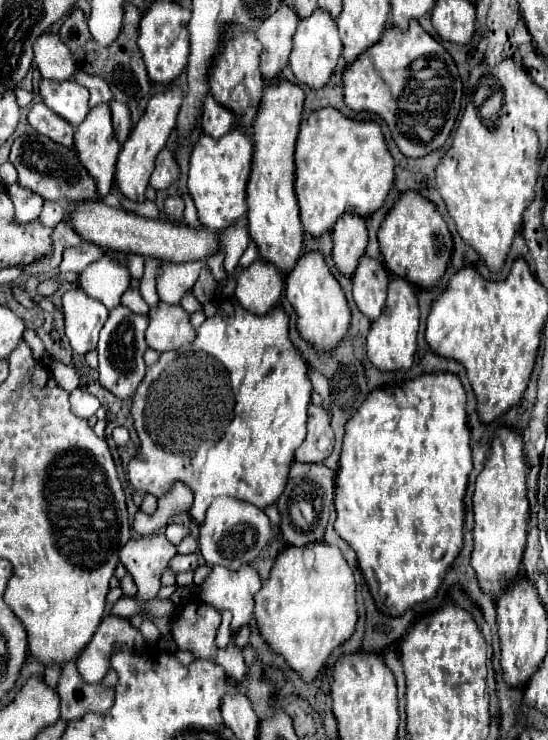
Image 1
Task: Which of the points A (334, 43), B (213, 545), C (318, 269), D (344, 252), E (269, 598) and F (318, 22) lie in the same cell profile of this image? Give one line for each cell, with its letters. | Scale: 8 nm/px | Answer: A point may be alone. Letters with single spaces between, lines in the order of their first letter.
A F
B
C
D
E

